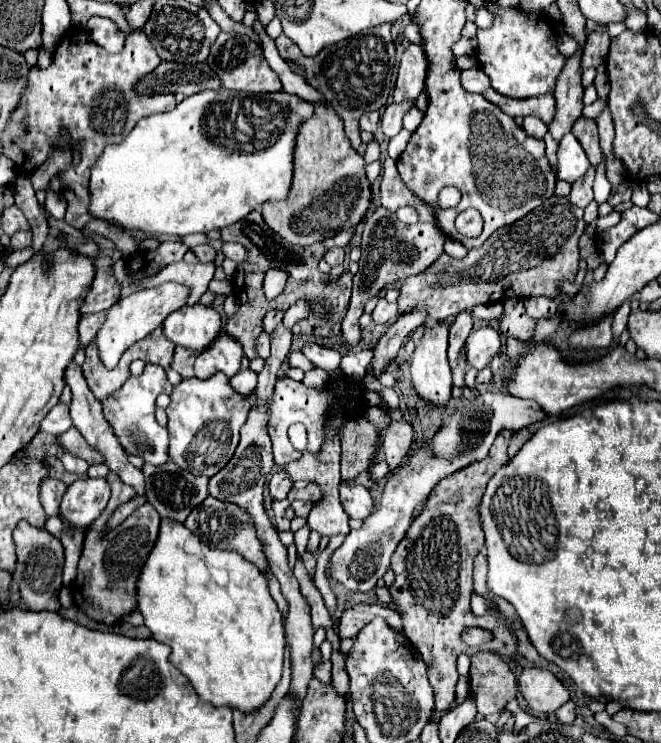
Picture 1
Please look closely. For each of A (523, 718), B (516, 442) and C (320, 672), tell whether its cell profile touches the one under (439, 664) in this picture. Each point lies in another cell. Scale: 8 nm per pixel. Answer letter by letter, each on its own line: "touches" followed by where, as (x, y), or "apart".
A: apart
B: touches (507, 446)
C: apart

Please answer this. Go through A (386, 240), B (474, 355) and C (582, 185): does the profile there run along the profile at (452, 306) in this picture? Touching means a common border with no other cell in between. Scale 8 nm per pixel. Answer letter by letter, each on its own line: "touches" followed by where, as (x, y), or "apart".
A: touches (425, 268)
B: apart
C: touches (574, 203)

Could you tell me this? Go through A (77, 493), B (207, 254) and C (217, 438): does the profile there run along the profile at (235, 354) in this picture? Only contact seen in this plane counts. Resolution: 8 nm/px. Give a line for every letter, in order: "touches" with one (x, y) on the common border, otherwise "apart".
A: apart
B: apart
C: touches (212, 375)

